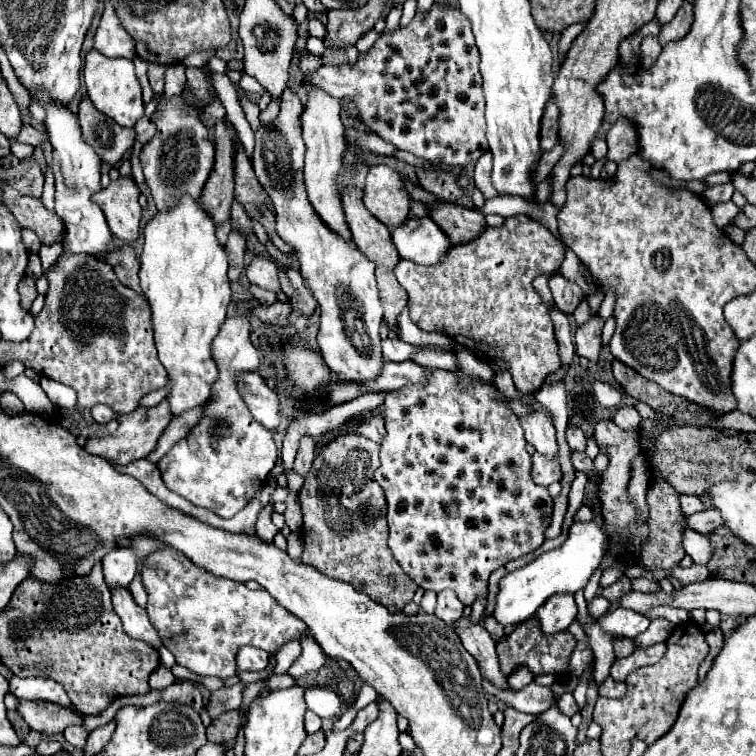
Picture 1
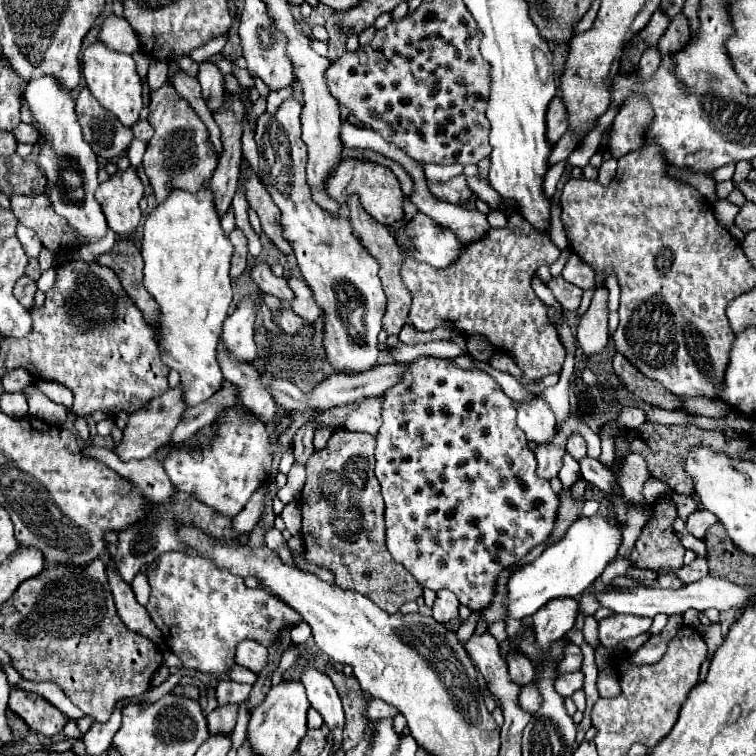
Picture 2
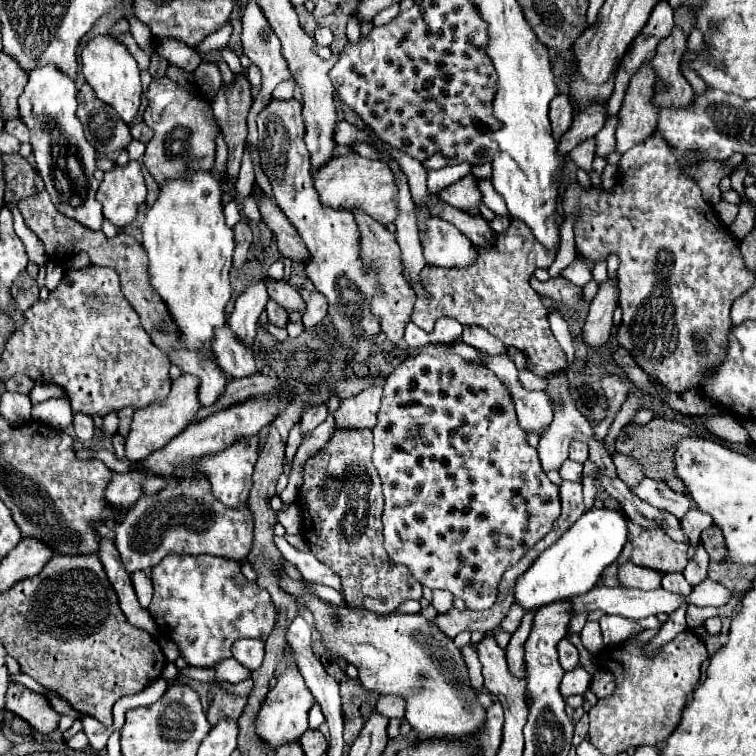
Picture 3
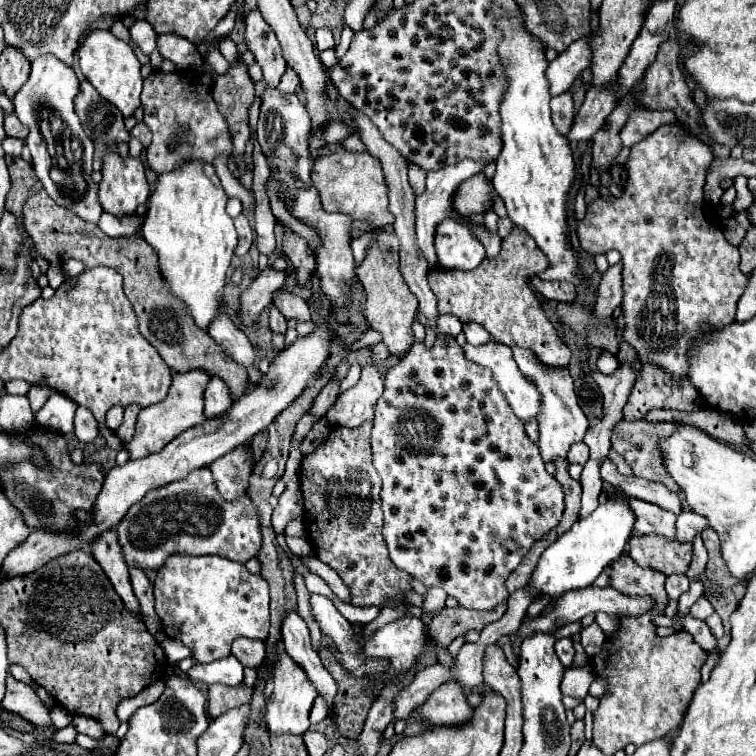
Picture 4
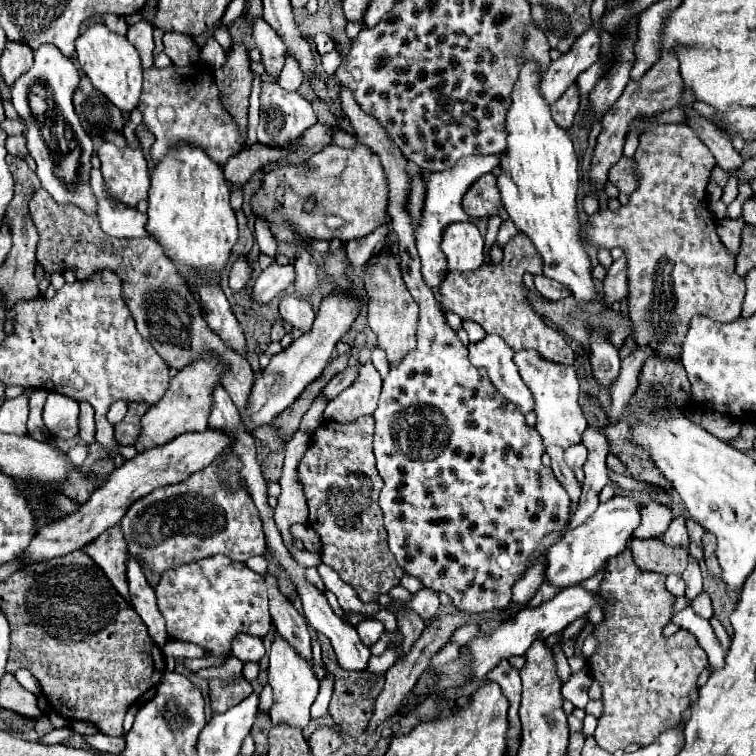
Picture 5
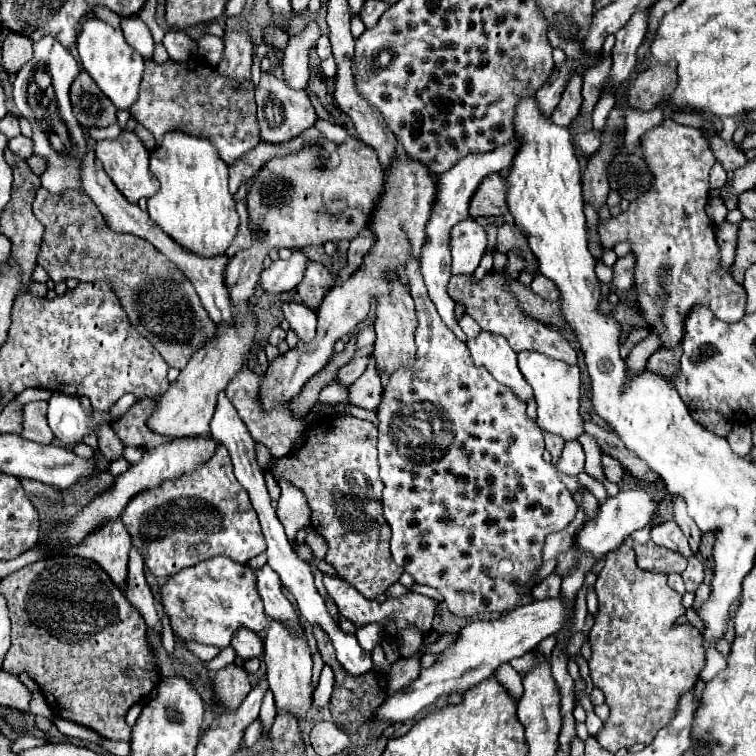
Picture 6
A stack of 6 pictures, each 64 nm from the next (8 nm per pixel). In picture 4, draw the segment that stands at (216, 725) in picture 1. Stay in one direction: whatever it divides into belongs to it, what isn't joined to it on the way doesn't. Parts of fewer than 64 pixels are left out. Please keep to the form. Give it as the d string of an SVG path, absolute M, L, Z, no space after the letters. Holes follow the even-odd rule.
M210 684L208 688L208 714L210 718L216 718L230 708L242 706L252 698L252 688L246 684L238 686L224 686L224 684Z

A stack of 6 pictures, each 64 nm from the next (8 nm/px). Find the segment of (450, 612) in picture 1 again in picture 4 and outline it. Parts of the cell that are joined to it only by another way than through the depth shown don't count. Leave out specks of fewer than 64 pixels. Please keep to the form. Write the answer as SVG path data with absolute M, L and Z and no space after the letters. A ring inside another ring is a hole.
M428 588L428 592L422 596L422 612L430 614L442 610L444 602L446 602L446 592L442 588Z

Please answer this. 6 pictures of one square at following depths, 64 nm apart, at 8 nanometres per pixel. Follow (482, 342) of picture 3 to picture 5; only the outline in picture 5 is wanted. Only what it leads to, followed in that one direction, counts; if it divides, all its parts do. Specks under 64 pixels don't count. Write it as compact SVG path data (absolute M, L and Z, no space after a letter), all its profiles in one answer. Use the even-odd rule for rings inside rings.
M464 320L462 322L462 328L468 332L470 342L478 342L478 340L482 340L486 336L486 332L482 330L482 326L476 324L476 322L472 322L472 320Z

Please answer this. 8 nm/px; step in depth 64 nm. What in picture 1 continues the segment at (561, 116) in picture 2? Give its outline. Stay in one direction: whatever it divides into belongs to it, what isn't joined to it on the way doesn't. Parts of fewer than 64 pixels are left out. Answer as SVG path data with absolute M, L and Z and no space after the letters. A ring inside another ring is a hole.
M552 100L546 104L546 112L542 116L542 132L540 132L540 140L542 140L542 150L548 152L550 148L556 146L558 142L558 104L554 104Z

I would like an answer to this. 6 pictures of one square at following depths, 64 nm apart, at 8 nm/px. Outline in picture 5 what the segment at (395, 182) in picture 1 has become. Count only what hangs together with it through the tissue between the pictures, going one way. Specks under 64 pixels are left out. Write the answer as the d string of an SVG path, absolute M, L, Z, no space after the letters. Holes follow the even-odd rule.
M328 144L322 152L310 156L310 160L302 164L286 164L286 166L272 166L264 174L262 186L252 194L252 212L258 218L264 218L270 222L270 230L276 238L276 242L284 244L304 244L308 240L356 240L370 232L374 232L380 224L386 220L386 208L388 208L388 184L382 170L382 164L370 148L364 144L356 144L354 148L340 148L336 144ZM308 200L314 200L316 208L312 212L306 212L304 206ZM326 216L340 216L344 220L344 226L338 230L328 230L324 220Z

